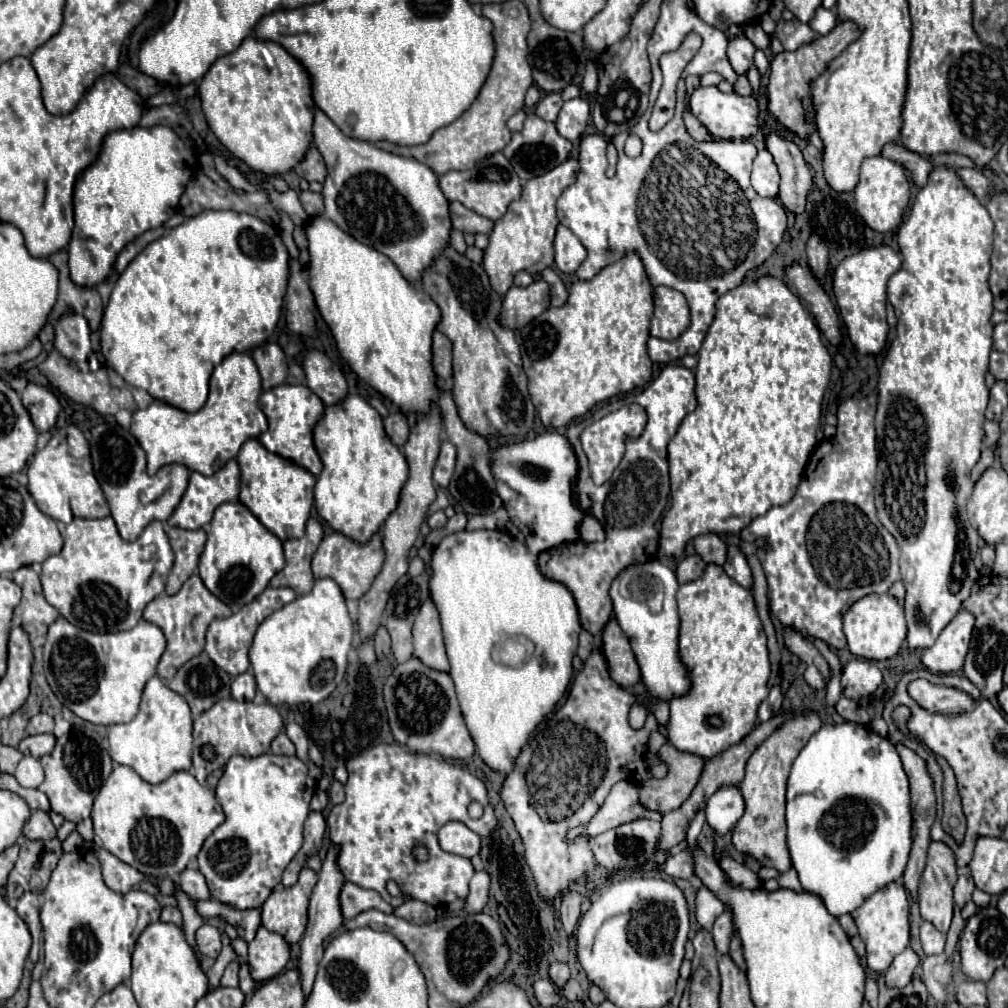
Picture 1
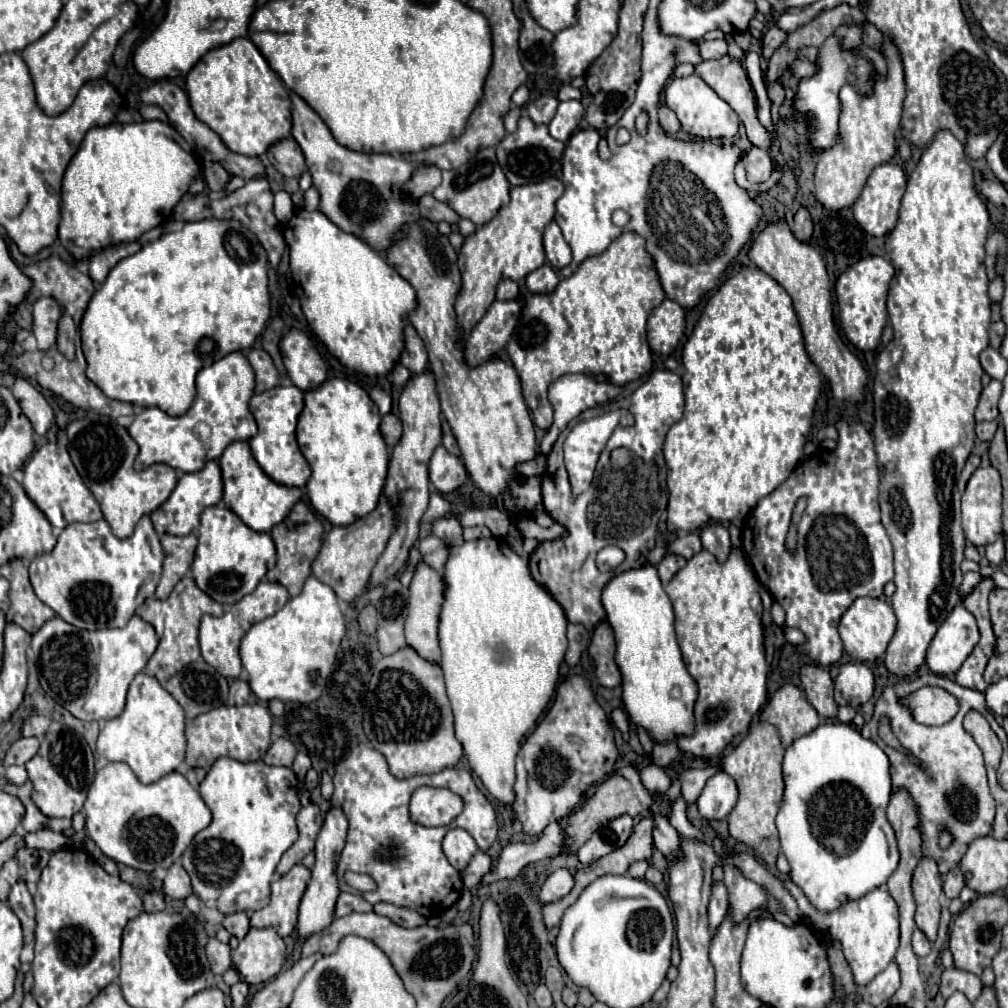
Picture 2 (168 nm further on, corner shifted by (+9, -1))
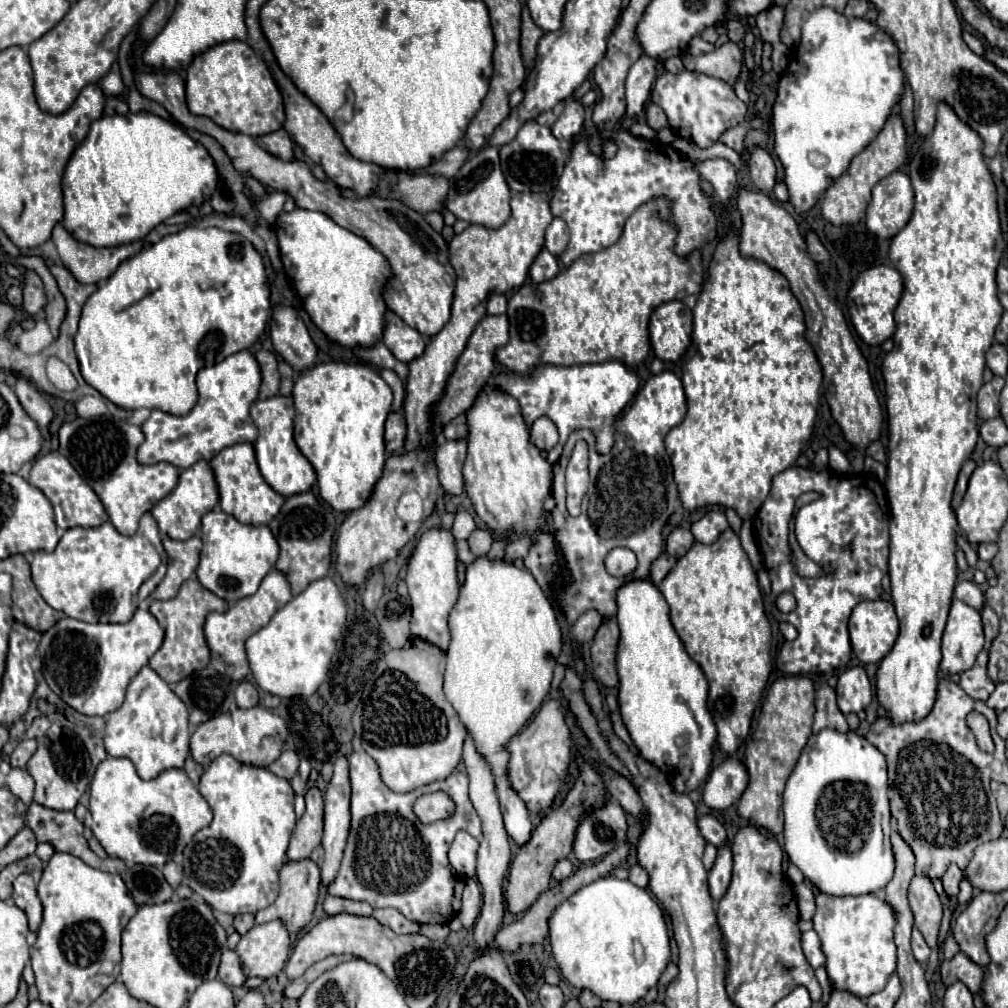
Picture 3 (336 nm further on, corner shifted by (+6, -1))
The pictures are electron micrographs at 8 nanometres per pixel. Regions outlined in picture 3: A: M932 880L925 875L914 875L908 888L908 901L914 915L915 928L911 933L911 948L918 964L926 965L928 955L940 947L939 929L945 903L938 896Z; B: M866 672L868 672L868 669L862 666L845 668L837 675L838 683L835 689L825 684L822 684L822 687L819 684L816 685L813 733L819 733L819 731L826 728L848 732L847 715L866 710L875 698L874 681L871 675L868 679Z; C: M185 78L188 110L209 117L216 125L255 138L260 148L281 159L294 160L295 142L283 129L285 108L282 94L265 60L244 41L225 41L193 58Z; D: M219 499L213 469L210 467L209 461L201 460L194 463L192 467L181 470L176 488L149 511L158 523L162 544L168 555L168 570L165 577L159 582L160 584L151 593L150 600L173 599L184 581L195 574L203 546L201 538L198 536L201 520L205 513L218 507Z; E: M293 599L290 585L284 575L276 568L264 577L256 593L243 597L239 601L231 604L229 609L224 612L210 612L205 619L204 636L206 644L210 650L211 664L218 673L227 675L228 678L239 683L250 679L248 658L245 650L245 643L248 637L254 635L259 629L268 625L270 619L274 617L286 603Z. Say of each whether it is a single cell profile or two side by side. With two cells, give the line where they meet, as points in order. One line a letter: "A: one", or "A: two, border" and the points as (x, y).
A: two, border (915, 928), (924, 939), (933, 951)
B: two, border (835, 689), (837, 707), (846, 716)
C: two, border (282, 128), (277, 128), (255, 138)
D: two, border (162, 535), (164, 534), (179, 540), (197, 535)
E: one

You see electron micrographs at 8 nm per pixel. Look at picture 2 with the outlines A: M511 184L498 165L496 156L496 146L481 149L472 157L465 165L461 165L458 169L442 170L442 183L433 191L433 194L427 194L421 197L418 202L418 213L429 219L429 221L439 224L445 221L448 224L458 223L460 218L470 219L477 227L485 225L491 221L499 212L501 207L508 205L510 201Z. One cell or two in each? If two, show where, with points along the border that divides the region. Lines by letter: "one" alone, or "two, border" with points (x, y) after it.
A: two, border (432, 194), (446, 204), (460, 217)

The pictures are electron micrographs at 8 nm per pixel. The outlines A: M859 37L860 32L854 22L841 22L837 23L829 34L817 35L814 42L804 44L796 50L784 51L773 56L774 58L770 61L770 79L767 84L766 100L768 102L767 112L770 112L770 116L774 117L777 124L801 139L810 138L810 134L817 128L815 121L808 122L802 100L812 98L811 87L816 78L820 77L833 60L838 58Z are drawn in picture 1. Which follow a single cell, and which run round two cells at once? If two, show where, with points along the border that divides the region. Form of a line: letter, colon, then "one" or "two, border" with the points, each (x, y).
A: one

